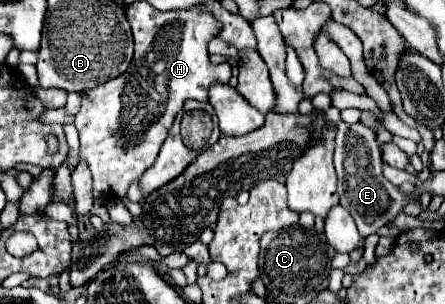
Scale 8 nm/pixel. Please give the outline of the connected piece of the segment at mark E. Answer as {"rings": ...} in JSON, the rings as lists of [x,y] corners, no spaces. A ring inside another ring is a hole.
{"rings":[[[327,109],[323,111],[325,117],[333,123],[337,123],[337,139],[335,139],[335,169],[337,169],[337,193],[341,199],[341,205],[351,213],[351,217],[357,223],[357,229],[361,237],[367,237],[375,233],[379,227],[387,225],[395,215],[403,211],[405,197],[403,193],[407,191],[405,187],[395,187],[389,183],[383,173],[381,173],[381,163],[375,163],[371,169],[371,143],[377,143],[375,131],[365,127],[363,123],[347,125],[341,121],[337,109]],[[349,179],[349,181],[347,181]]]}

